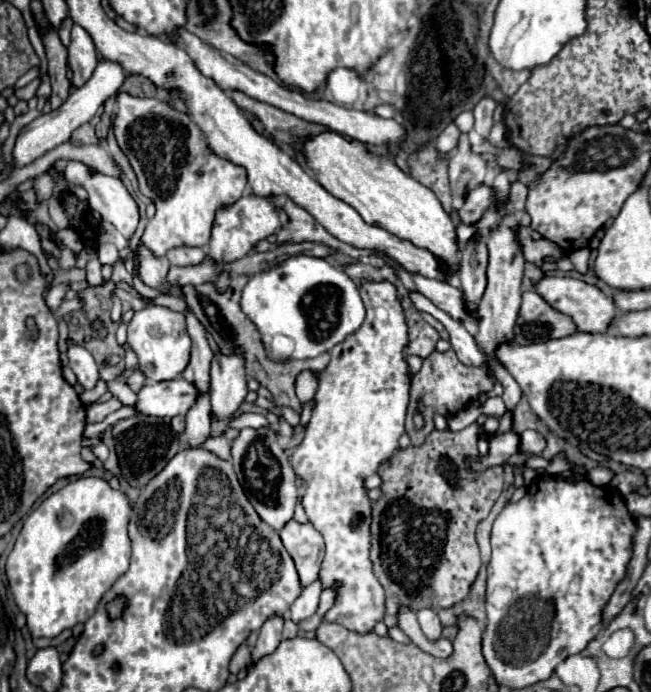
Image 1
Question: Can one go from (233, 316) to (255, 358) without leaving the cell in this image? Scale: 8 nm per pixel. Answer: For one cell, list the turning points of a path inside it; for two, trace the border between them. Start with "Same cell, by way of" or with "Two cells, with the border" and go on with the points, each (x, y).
Same cell, by way of (247, 339)

